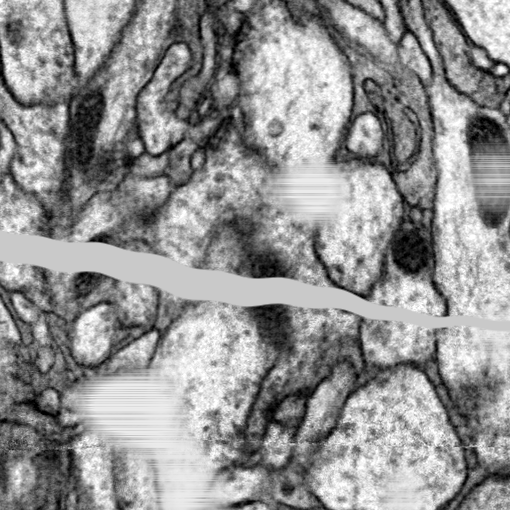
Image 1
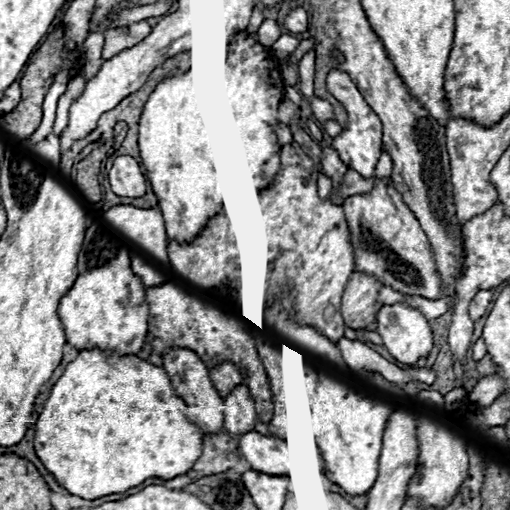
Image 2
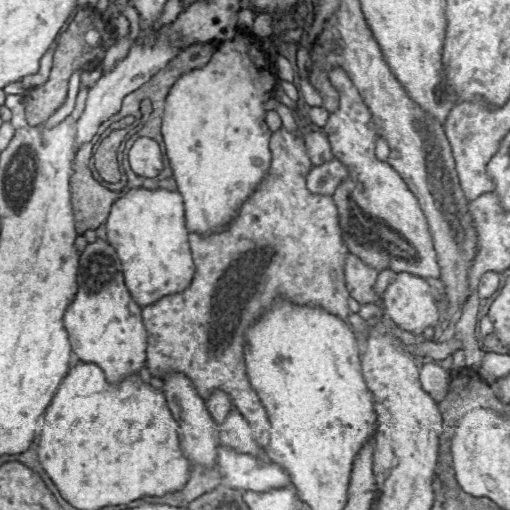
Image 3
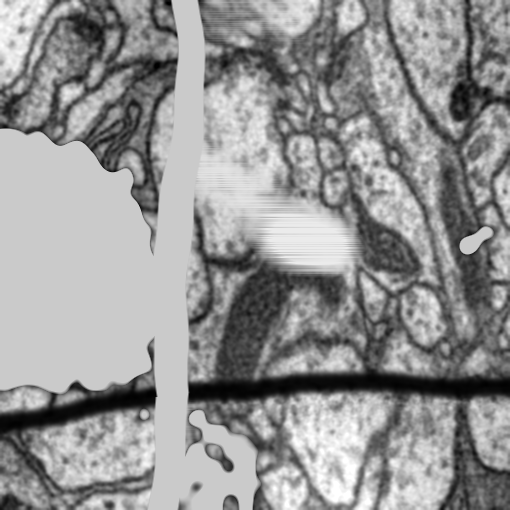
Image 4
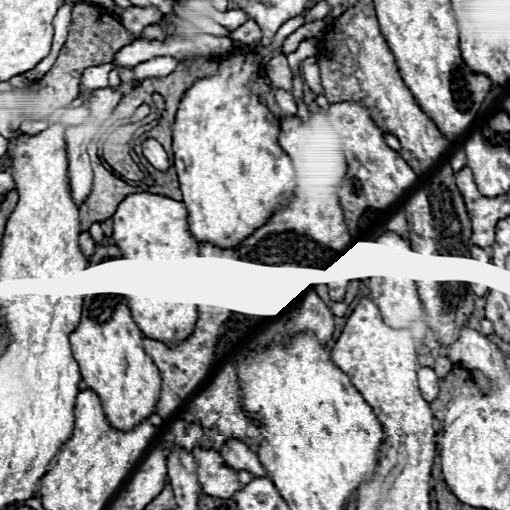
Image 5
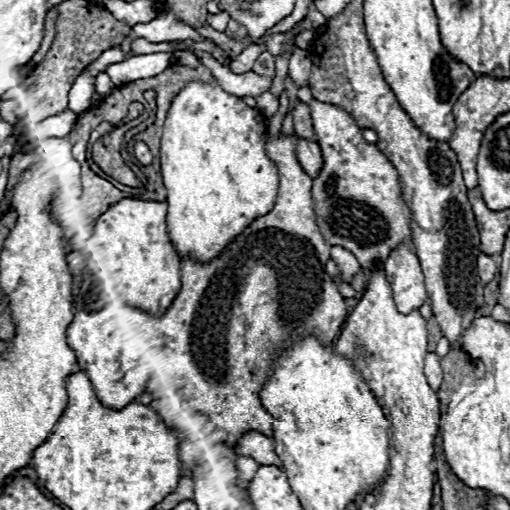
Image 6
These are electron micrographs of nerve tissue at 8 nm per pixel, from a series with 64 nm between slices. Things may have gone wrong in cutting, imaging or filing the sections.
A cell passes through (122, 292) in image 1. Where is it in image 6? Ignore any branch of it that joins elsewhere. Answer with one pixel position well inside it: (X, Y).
(349, 267)

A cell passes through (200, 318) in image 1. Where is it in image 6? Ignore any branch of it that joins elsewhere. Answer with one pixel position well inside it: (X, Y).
(331, 435)

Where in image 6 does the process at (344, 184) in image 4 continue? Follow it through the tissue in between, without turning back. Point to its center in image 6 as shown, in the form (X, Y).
(307, 152)

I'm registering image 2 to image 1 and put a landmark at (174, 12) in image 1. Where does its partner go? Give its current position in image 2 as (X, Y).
(339, 36)

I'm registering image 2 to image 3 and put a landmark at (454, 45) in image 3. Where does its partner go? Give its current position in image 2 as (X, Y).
(460, 50)

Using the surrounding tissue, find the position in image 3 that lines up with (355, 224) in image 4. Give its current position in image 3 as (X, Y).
(342, 211)

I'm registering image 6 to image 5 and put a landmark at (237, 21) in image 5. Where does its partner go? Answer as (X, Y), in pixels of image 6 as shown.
(226, 18)

